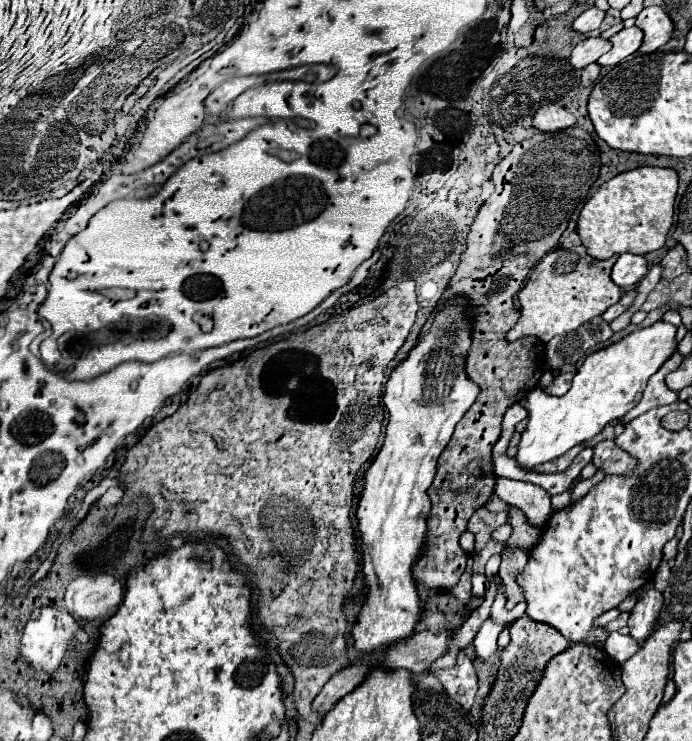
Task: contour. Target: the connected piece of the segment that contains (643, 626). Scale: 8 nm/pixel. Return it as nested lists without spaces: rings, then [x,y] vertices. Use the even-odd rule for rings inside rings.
[[[646,584],[642,592],[644,596],[638,598],[636,606],[630,612],[630,620],[628,620],[630,636],[636,642],[644,642],[652,634],[652,628],[658,618],[658,610],[662,608],[662,594],[652,584]]]

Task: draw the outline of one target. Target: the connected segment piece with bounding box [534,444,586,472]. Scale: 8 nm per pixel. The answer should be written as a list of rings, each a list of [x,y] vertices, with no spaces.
[[[578,444],[576,448],[570,448],[564,456],[560,456],[560,458],[556,458],[556,460],[550,460],[548,464],[540,464],[540,468],[534,468],[536,472],[564,472],[570,464],[572,464],[572,460],[574,460],[574,456],[584,448],[586,444]]]

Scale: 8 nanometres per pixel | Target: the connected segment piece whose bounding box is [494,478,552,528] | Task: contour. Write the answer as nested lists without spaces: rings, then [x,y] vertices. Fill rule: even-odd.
[[[498,478],[494,494],[502,502],[520,508],[534,528],[542,528],[552,514],[550,496],[540,486],[534,486],[530,482]]]

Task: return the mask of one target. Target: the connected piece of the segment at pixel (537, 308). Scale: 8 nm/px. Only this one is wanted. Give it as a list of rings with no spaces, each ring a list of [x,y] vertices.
[[[574,246],[570,250],[556,248],[548,252],[532,270],[526,286],[518,292],[520,318],[506,334],[506,340],[514,342],[524,336],[552,340],[556,334],[572,332],[594,316],[604,314],[606,308],[616,304],[622,296],[622,290],[610,278],[610,270],[616,258],[618,256],[612,256],[608,260],[596,260],[586,254],[584,246]]]

